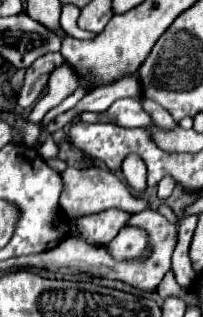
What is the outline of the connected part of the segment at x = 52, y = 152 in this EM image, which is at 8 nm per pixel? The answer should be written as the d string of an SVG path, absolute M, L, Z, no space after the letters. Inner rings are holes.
M50 135L46 142L41 146L38 153L43 157L44 159L52 159L55 158L58 154L59 147L56 145L56 143L53 141L52 136Z

